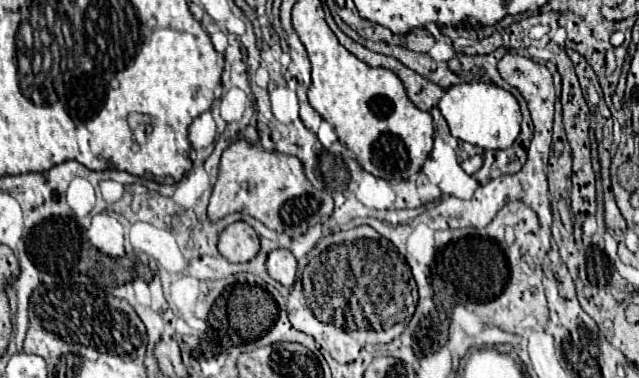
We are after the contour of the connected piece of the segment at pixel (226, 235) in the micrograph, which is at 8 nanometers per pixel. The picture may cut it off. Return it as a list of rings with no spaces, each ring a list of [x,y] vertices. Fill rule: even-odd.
[[[243,220],[229,224],[219,234],[219,252],[229,262],[247,262],[259,250],[259,236],[257,232]]]

